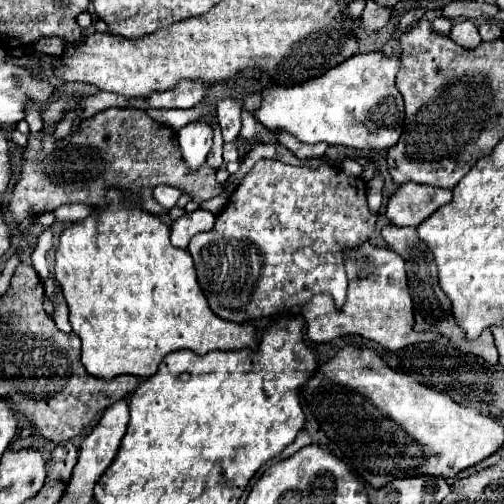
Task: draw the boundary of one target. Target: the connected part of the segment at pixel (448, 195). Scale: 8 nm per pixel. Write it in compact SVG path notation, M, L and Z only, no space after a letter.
M402 184L388 200L386 216L396 226L420 226L440 206L452 200L452 192L424 184Z

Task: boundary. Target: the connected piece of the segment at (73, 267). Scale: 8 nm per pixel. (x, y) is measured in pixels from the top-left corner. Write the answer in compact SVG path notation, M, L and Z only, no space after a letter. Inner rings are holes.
M118 188L110 190L106 194L106 204L102 208L96 208L94 214L90 214L88 218L84 220L78 220L74 224L70 224L68 228L62 230L60 234L60 242L58 242L58 250L56 250L56 266L54 266L54 276L56 280L60 282L62 286L62 294L68 302L68 308L70 308L70 324L74 328L74 334L80 336L82 340L82 364L86 368L86 372L90 376L96 376L96 378L104 378L104 380L112 380L116 376L122 376L122 374L130 374L130 376L136 376L136 378L150 378L156 374L160 362L164 360L166 354L174 352L174 350L192 350L196 354L206 354L206 352L212 352L212 350L242 350L246 346L250 348L256 348L256 340L250 338L248 328L244 324L234 324L234 322L226 322L222 318L218 318L214 312L210 312L210 306L208 306L208 300L196 280L196 270L194 270L194 262L192 262L192 256L188 250L178 250L170 244L170 228L168 224L160 218L160 216L154 216L146 210L142 210L140 206L140 200L138 196L126 196L124 192L118 192Z

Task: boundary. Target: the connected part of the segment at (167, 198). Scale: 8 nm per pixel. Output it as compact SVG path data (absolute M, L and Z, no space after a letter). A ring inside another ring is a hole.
M160 184L160 186L156 186L156 200L166 208L166 210L170 210L172 206L176 206L176 202L178 202L178 198L182 196L182 190L180 188L176 188L176 186L170 186L170 184Z

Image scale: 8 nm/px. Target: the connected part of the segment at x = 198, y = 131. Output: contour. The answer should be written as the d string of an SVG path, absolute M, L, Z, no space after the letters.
M190 122L178 130L178 142L182 148L182 158L188 170L198 170L212 148L212 126L208 122Z

